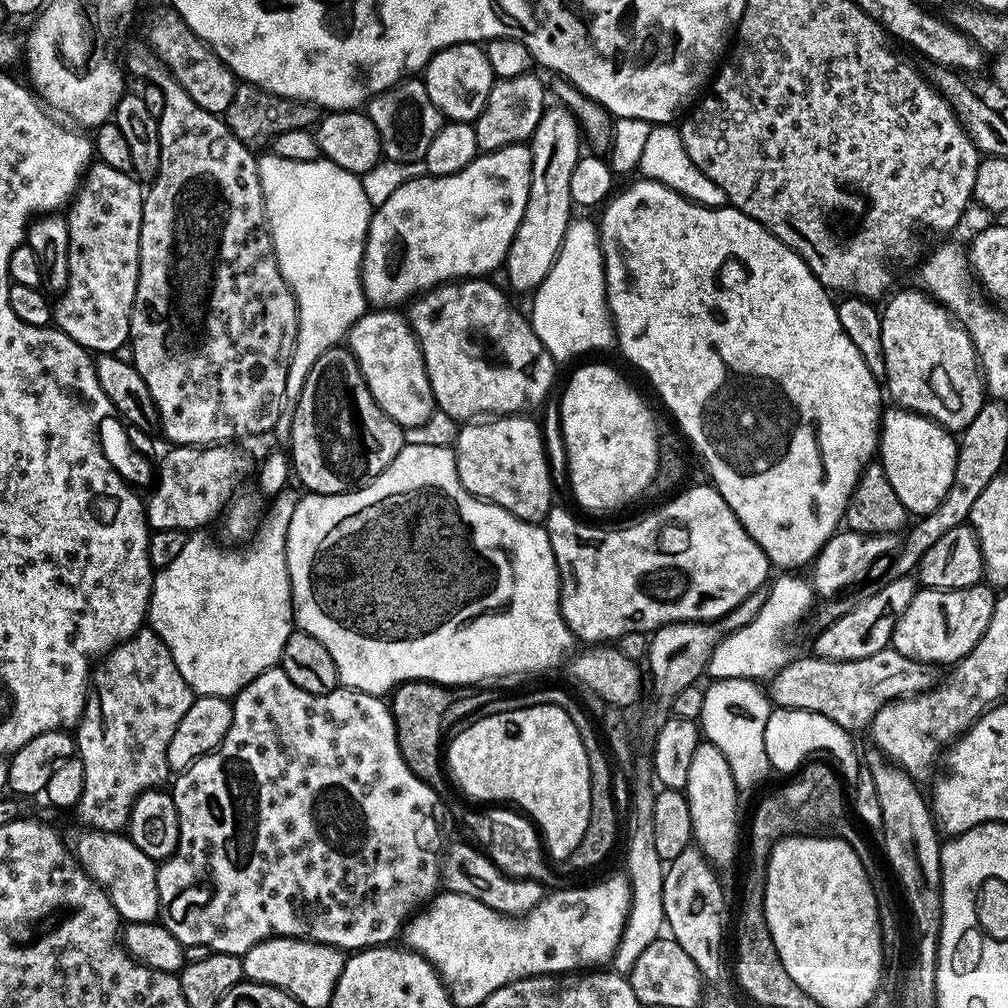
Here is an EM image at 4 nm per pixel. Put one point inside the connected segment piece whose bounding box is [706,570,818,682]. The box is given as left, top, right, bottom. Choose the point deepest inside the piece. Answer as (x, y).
(759, 650)

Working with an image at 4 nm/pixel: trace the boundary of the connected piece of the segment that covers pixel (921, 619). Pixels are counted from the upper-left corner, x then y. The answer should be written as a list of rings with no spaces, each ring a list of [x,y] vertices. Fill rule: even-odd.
[[[987,583],[969,588],[927,588],[917,591],[911,606],[898,622],[891,647],[926,664],[955,665],[964,659],[986,634],[998,596]]]

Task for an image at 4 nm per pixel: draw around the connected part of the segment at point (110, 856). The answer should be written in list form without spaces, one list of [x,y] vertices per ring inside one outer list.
[[[84,831],[88,832],[81,834],[76,848],[74,844],[74,856],[80,867],[103,888],[121,921],[128,924],[153,923],[160,914],[157,861],[142,854],[142,850],[138,850],[138,846],[134,846],[134,842],[120,832]]]

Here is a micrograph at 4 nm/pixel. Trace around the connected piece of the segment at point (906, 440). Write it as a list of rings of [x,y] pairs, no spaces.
[[[899,406],[883,413],[878,460],[909,513],[933,512],[944,501],[954,482],[957,451],[957,437],[929,416],[919,416]]]

